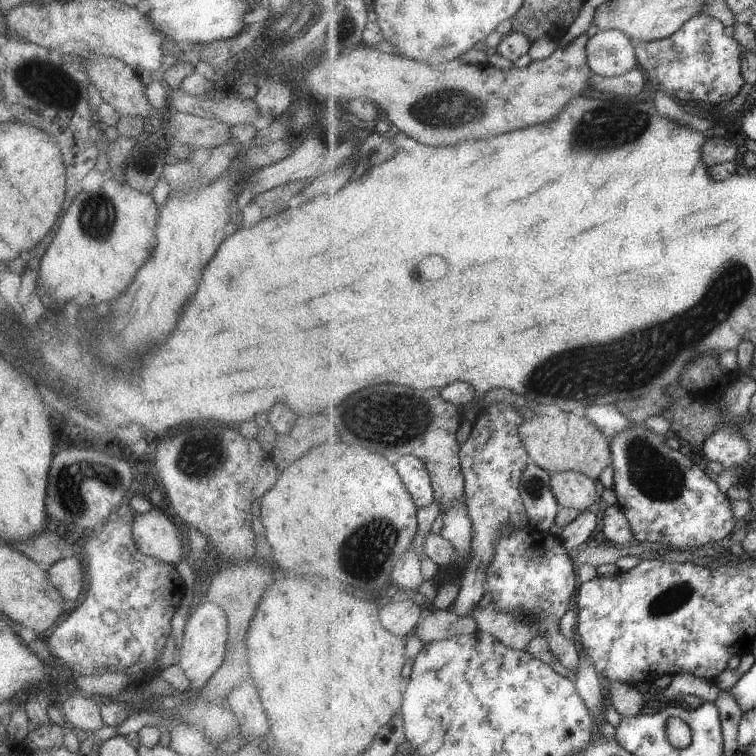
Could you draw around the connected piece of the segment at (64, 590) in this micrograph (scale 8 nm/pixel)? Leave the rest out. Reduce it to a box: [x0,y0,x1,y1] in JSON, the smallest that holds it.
[46,553,83,602]

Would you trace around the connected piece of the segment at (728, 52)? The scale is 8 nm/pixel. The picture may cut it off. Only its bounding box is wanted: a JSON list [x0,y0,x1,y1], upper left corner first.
[636,12,746,105]

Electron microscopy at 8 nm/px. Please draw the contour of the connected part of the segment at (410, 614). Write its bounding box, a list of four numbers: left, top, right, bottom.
[380,600,422,640]

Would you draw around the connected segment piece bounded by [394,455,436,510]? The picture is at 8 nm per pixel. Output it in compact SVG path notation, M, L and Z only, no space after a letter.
M404 455L395 458L394 465L407 485L407 490L413 495L418 510L427 508L436 501L432 478L423 460L413 455Z

